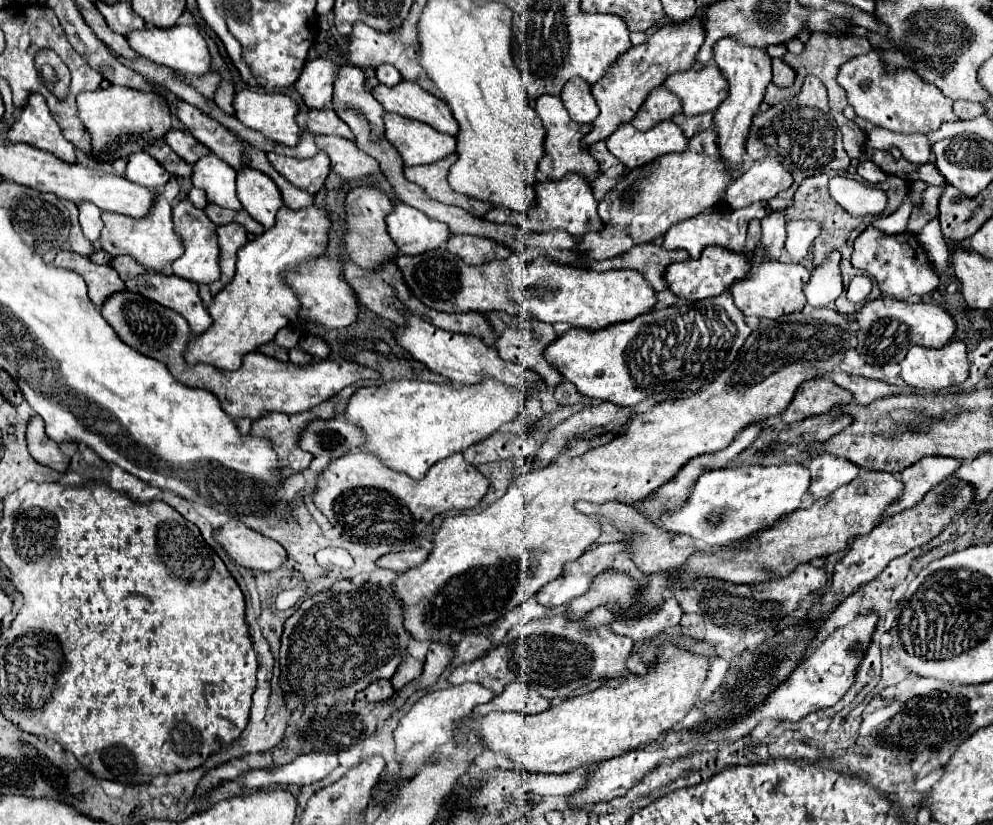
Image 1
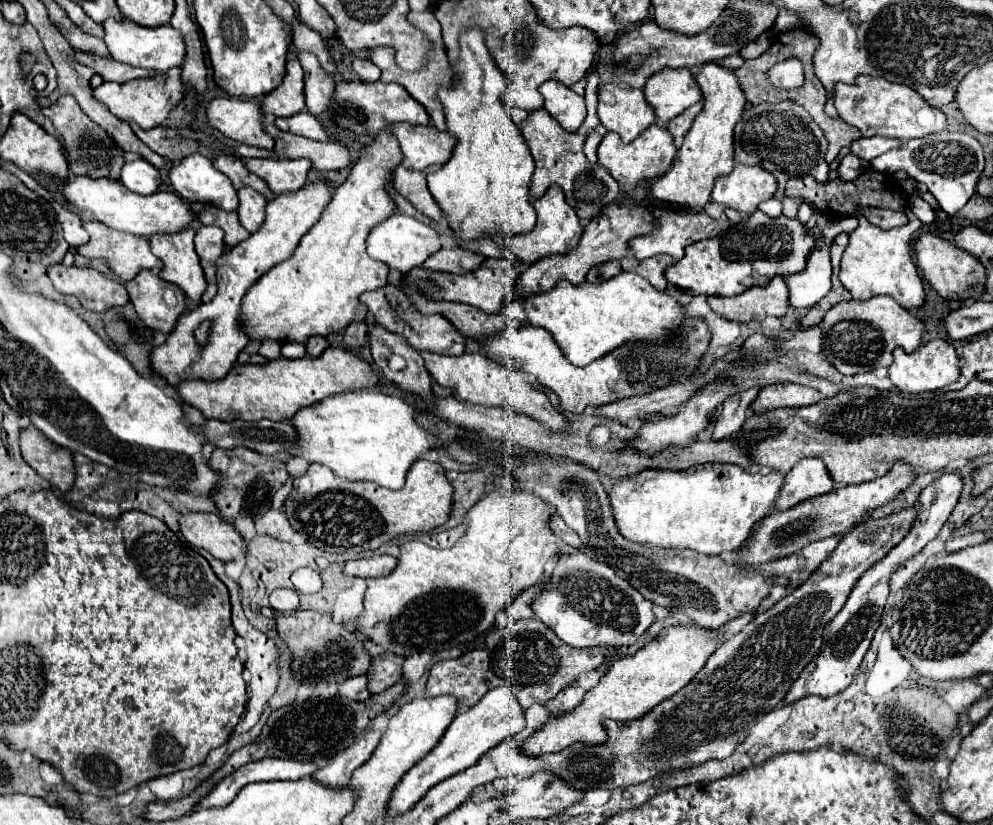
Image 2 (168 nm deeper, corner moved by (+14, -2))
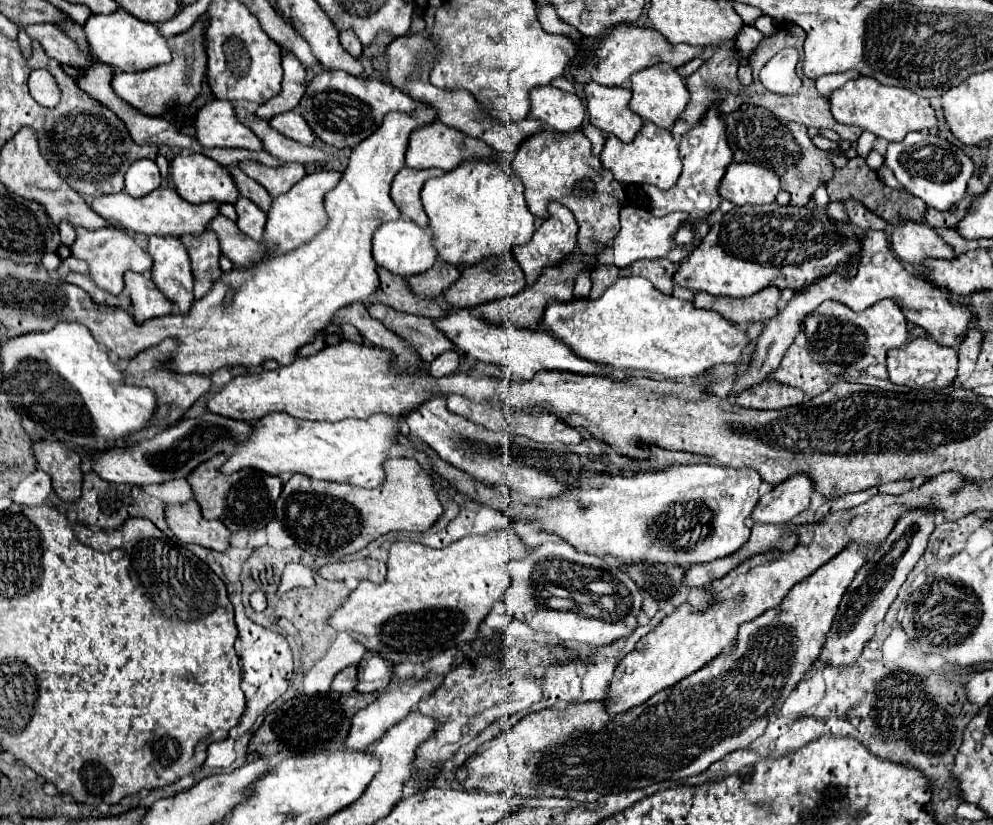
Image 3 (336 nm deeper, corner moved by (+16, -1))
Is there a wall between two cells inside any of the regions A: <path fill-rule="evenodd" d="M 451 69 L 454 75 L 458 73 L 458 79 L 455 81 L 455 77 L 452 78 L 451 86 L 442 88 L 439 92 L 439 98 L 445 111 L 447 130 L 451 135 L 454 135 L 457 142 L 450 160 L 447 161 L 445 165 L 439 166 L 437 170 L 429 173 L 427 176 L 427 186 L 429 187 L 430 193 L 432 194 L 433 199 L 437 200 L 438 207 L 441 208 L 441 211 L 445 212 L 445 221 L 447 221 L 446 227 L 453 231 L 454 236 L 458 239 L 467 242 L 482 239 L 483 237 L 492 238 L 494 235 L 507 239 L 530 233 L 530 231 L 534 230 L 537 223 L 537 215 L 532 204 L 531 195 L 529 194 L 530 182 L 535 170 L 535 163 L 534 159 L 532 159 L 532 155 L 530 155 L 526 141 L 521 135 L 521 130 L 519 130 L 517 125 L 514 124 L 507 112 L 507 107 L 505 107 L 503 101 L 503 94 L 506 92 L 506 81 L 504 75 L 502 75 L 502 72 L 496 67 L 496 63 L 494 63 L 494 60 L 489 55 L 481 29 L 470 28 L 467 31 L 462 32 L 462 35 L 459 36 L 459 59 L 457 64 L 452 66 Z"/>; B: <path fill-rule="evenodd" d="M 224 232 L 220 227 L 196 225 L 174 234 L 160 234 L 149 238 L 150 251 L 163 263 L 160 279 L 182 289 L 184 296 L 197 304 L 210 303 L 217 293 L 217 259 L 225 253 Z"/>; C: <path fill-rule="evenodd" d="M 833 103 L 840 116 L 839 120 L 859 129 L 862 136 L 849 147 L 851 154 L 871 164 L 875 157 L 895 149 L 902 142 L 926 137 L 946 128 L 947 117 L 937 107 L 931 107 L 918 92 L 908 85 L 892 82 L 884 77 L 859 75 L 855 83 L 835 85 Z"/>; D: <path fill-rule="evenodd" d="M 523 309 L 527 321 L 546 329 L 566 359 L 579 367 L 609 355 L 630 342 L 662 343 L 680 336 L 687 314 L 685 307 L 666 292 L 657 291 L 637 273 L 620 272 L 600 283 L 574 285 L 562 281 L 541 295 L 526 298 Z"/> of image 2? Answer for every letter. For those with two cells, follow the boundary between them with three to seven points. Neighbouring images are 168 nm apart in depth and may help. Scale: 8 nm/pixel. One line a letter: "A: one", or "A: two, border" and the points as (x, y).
A: one
B: two, border (195, 227), (193, 245), (206, 282), (200, 302)
C: two, border (863, 136), (878, 134), (896, 138), (901, 142)
D: one

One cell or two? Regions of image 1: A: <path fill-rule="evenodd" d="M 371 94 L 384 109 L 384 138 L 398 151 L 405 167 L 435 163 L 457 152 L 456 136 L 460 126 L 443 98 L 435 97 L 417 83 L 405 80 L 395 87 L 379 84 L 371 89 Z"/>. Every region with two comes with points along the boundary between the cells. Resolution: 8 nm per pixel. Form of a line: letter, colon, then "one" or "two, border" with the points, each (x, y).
A: two, border (384, 112), (392, 112), (420, 120), (440, 132), (446, 132), (455, 137)

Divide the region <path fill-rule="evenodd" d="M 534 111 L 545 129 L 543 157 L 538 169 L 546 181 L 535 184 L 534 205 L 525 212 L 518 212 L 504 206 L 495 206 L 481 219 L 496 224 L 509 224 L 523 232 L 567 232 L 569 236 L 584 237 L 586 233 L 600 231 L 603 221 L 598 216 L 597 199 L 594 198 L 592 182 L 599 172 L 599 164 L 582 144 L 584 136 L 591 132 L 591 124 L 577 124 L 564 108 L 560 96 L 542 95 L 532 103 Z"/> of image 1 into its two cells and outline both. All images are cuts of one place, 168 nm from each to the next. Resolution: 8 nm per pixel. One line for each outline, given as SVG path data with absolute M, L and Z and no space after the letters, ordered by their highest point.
M542 95L532 103L534 111L540 118L545 129L545 138L543 144L543 157L540 158L538 169L548 180L563 180L567 173L578 173L580 176L586 176L588 182L593 182L599 172L599 164L595 158L588 153L588 148L582 144L584 136L591 132L591 124L577 124L572 121L568 111L564 108L560 96Z
M567 173L563 180L537 181L534 205L525 212L518 212L504 206L495 206L481 219L496 224L509 224L521 228L523 232L567 232L569 236L584 237L586 233L600 231L603 221L598 216L597 199L594 198L593 186L586 176Z

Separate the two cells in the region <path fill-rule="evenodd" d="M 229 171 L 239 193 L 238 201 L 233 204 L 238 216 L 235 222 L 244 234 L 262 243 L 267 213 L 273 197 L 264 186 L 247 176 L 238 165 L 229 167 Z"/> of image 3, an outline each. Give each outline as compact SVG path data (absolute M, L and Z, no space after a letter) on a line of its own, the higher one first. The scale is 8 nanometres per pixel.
M238 165L229 167L229 171L238 187L239 196L252 200L256 206L268 213L273 202L273 197L270 196L268 190L256 180L250 178L250 176L247 176Z
M239 196L238 201L233 205L238 216L235 221L238 228L252 240L262 243L267 212L261 210L252 200L244 198L244 196Z

